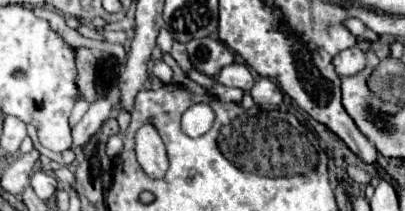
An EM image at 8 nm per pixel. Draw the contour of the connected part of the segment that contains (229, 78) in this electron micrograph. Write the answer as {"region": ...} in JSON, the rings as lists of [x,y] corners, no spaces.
{"region":[[[232,63],[232,65],[224,67],[218,73],[216,81],[220,81],[226,87],[238,87],[242,91],[250,91],[252,85],[254,85],[254,77],[252,77],[250,69],[246,65],[242,65],[242,63]]]}

